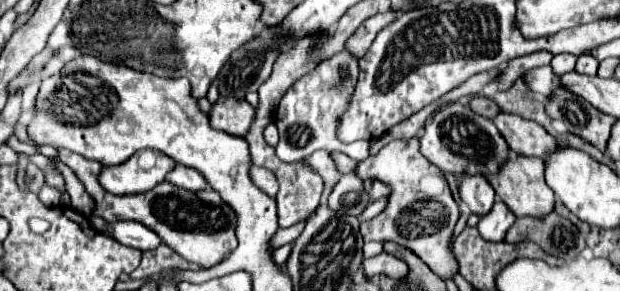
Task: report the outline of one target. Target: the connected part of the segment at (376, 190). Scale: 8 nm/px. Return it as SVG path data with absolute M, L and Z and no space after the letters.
M368 179L364 181L364 189L367 193L369 193L369 197L371 197L371 203L373 201L377 201L377 199L381 199L385 195L389 195L389 187L384 183L381 183L379 180Z

